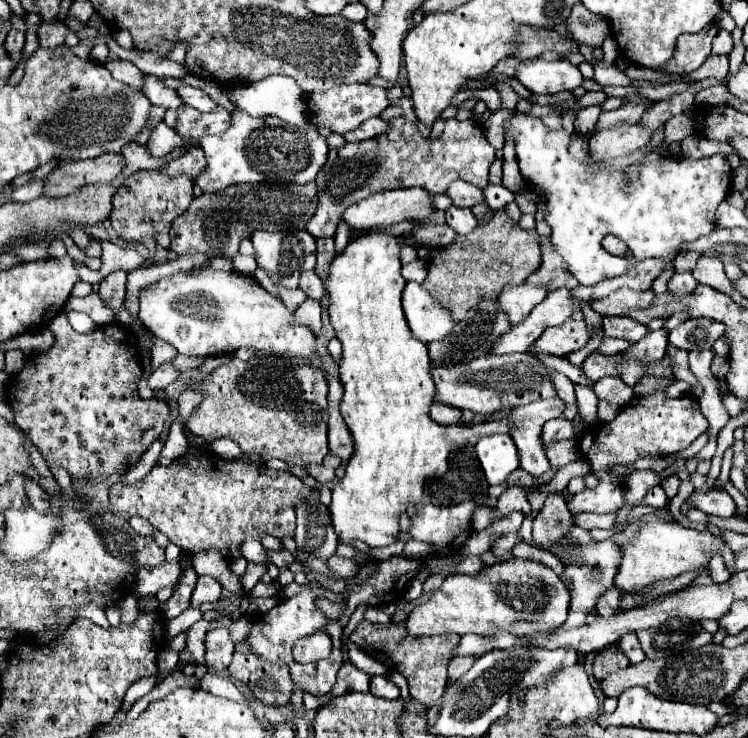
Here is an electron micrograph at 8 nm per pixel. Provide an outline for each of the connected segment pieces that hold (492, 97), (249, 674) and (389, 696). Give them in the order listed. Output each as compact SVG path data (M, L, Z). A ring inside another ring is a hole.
M492 88L467 89L458 92L451 101L451 105L458 106L467 99L478 98L486 102L488 109L496 112L501 109L501 97L499 92Z
M235 644L233 662L229 664L229 674L247 684L253 690L253 696L263 704L287 706L293 694L293 680L289 666L281 660L271 662L257 656L249 644Z
M371 676L371 694L385 700L395 700L399 698L399 688L387 676Z

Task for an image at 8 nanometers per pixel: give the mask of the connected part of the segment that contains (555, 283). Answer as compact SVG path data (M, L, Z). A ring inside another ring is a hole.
M549 236L541 238L541 254L543 254L541 266L535 274L531 274L527 278L527 282L543 282L543 286L547 286L549 292L557 290L557 288L563 288L563 286L569 288L569 290L579 286L577 278L569 274L569 270L563 264L563 258L553 248Z

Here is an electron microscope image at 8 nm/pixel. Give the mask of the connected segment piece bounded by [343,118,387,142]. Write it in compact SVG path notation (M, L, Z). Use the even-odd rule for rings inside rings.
M369 118L367 122L363 122L359 128L347 132L343 138L347 142L359 142L359 140L369 140L369 138L375 138L379 134L383 134L387 130L387 122L381 120L381 118Z

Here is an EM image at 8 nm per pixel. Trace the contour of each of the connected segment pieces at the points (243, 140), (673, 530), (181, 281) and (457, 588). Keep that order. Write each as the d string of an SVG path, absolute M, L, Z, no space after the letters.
M235 108L231 114L231 124L225 132L203 136L195 140L195 144L205 152L207 166L195 178L195 184L203 192L219 192L231 184L239 182L265 182L265 180L281 180L295 184L309 184L315 180L317 172L327 160L329 146L319 130L305 122L303 126L291 128L279 118L261 116L253 118L247 112Z
M647 516L639 524L637 536L633 540L627 540L623 546L623 560L615 576L615 586L621 592L635 592L637 588L649 586L657 580L675 578L683 572L705 568L711 556L721 552L723 544L725 542L713 536L711 532L697 532L677 522L663 522L663 520L653 520L651 516Z
M175 272L171 276L159 278L151 286L143 288L139 296L139 320L147 330L151 330L157 338L169 342L177 348L179 354L185 356L221 356L221 354L233 354L239 348L253 348L255 352L263 354L277 354L277 356L289 356L299 362L313 362L319 366L323 358L317 350L317 338L315 334L305 326L293 326L291 316L281 300L271 296L255 278L243 276L237 272Z
M513 558L503 564L495 564L493 568L483 570L477 576L465 576L465 574L449 574L439 590L431 594L427 602L417 606L409 618L407 618L407 632L413 636L433 636L433 634L495 634L499 630L511 630L513 634L529 634L531 630L555 630L567 620L569 610L569 592L559 580L559 576L531 560Z

